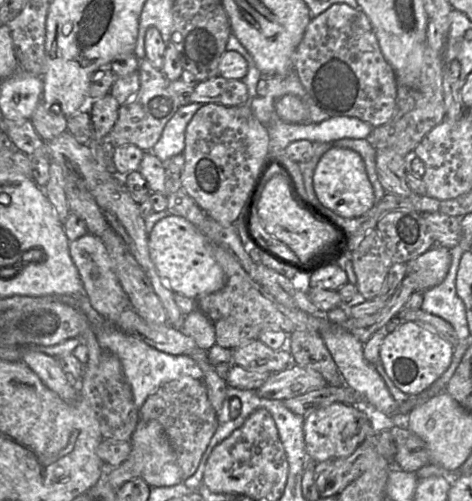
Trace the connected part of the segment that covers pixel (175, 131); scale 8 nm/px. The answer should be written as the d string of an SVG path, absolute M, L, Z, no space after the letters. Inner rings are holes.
M189 103L180 106L166 123L162 135L151 152L162 162L182 154L185 148L185 131L196 111L205 103Z

